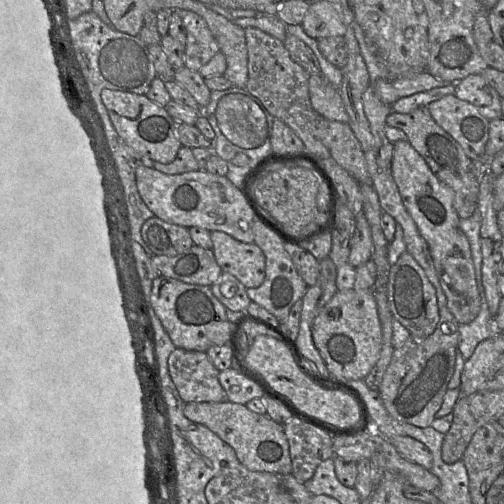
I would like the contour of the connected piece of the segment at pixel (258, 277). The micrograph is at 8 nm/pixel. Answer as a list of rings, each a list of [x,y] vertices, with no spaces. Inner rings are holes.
[[[210,232],[214,258],[221,268],[239,280],[246,289],[259,287],[265,279],[265,256],[253,244],[243,243],[221,232]]]

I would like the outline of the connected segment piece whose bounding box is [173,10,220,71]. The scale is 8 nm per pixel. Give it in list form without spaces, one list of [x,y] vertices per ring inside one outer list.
[[[173,10],[173,11],[179,11],[179,15],[181,16],[183,25],[186,29],[184,65],[188,69],[198,71],[203,65],[208,63],[209,60],[220,51],[219,45],[216,39],[214,38],[213,34],[209,30],[207,23],[201,16],[190,10]]]

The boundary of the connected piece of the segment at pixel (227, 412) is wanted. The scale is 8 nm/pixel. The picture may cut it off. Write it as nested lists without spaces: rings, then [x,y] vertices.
[[[230,401],[186,403],[184,415],[189,420],[206,426],[229,444],[239,462],[247,469],[277,475],[292,473],[292,461],[284,425],[273,421],[267,415],[254,413],[246,405]]]

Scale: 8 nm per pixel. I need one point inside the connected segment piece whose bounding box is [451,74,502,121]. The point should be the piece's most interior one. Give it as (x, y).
(474, 89)

